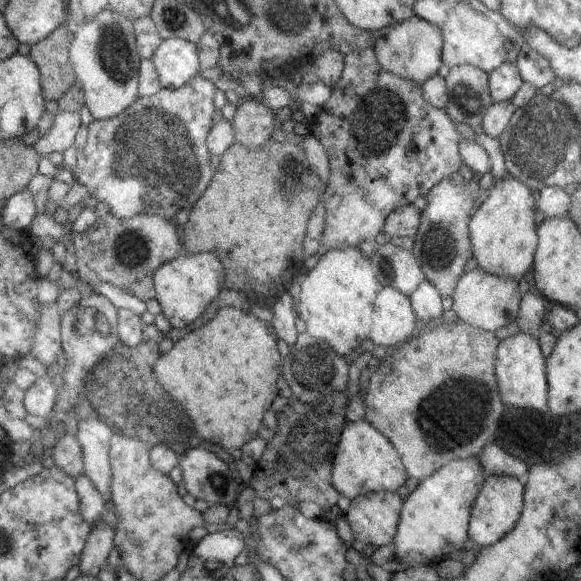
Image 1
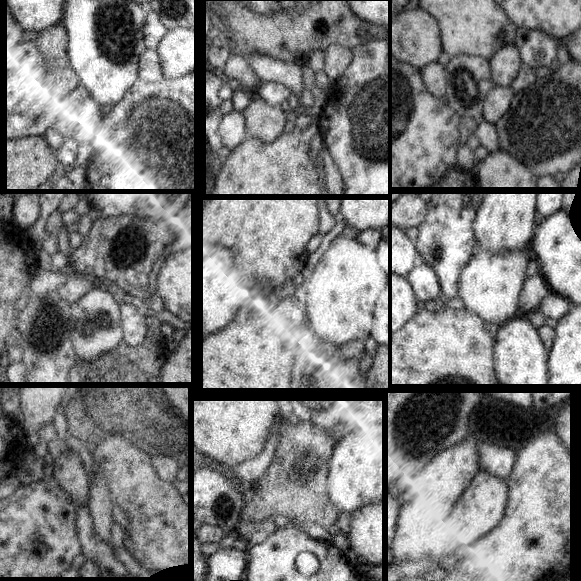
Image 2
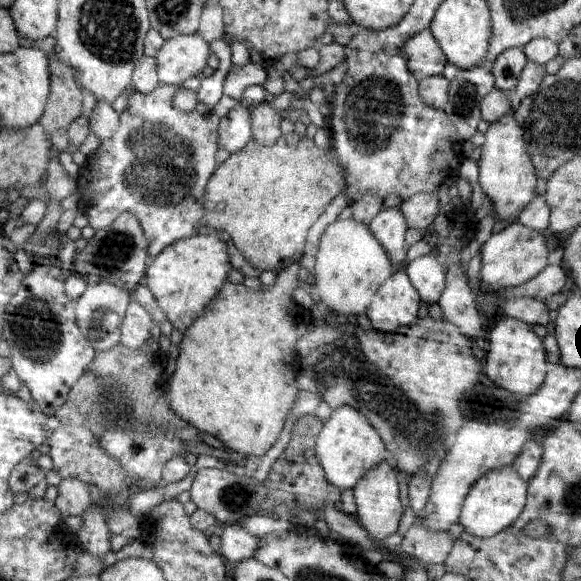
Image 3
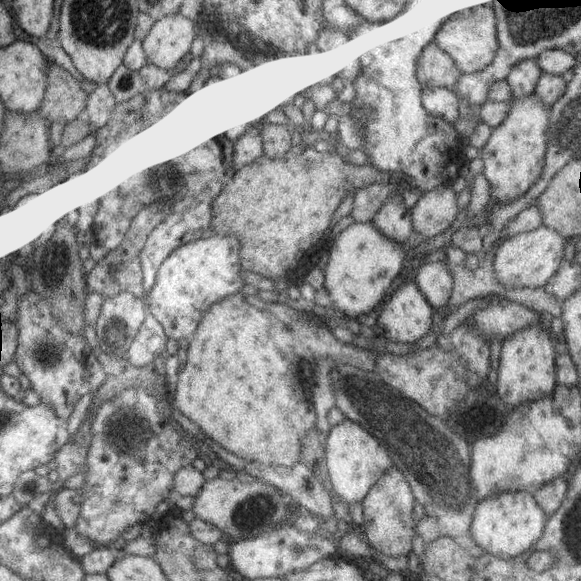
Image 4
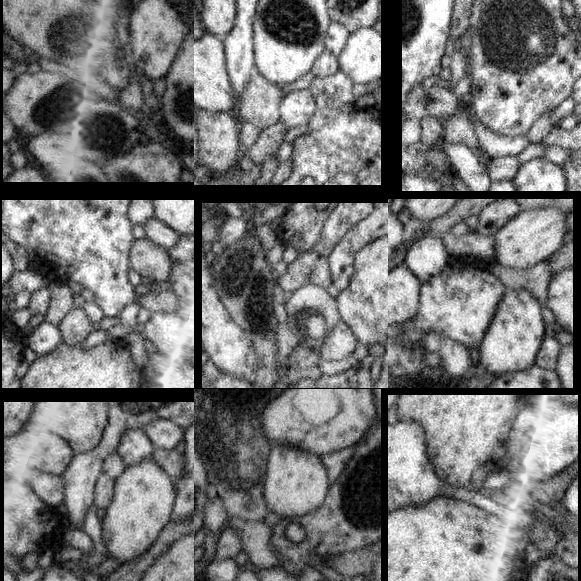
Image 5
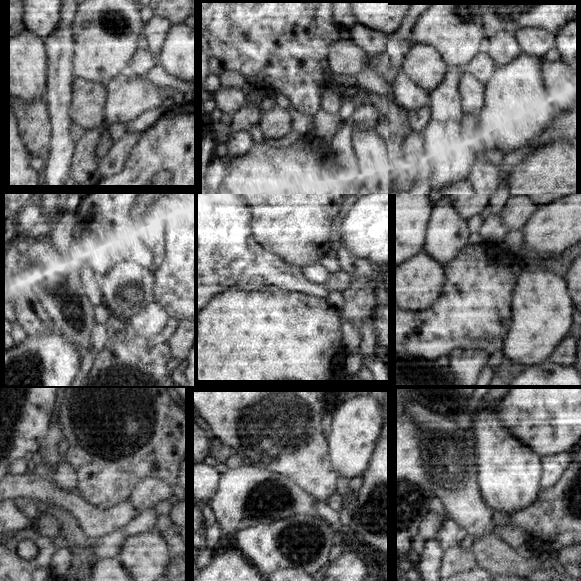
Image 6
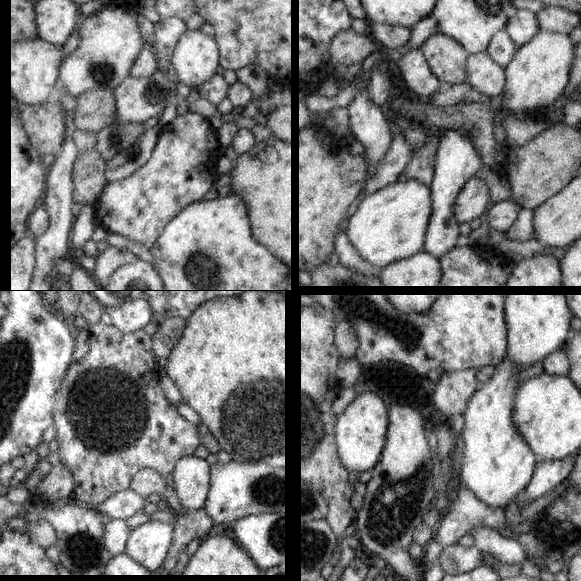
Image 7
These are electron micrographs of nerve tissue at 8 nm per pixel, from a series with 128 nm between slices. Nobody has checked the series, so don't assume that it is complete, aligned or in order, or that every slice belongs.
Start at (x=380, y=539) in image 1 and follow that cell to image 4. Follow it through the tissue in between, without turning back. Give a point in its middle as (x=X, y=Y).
(x=388, y=512)

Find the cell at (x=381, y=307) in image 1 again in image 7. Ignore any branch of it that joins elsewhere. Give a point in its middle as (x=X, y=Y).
(x=411, y=280)

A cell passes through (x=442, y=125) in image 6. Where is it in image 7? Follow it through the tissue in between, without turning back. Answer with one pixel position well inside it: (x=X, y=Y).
(x=458, y=159)

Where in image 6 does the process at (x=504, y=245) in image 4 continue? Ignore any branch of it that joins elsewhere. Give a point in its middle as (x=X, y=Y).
(x=553, y=228)

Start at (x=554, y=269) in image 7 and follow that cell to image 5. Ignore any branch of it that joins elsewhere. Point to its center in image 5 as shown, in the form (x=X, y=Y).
(x=511, y=343)

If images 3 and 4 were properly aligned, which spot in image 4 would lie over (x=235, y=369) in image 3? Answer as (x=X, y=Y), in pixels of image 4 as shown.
(x=237, y=373)

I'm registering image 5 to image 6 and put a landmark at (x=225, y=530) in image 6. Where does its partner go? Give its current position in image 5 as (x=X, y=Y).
(x=27, y=134)

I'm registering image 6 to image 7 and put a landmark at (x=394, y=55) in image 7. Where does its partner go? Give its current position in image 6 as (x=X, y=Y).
(x=387, y=65)

